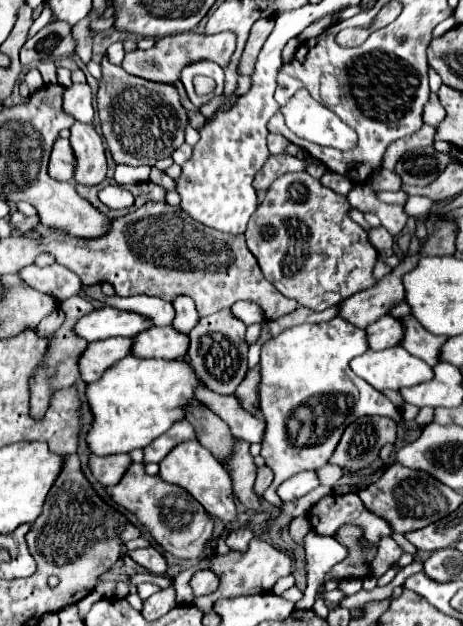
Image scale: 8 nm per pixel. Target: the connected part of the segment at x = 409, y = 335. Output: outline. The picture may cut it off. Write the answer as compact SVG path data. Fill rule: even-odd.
M404 317L404 325L406 325L406 335L402 347L408 353L426 361L430 367L434 367L440 361L440 349L446 343L446 337L432 335L414 317Z

